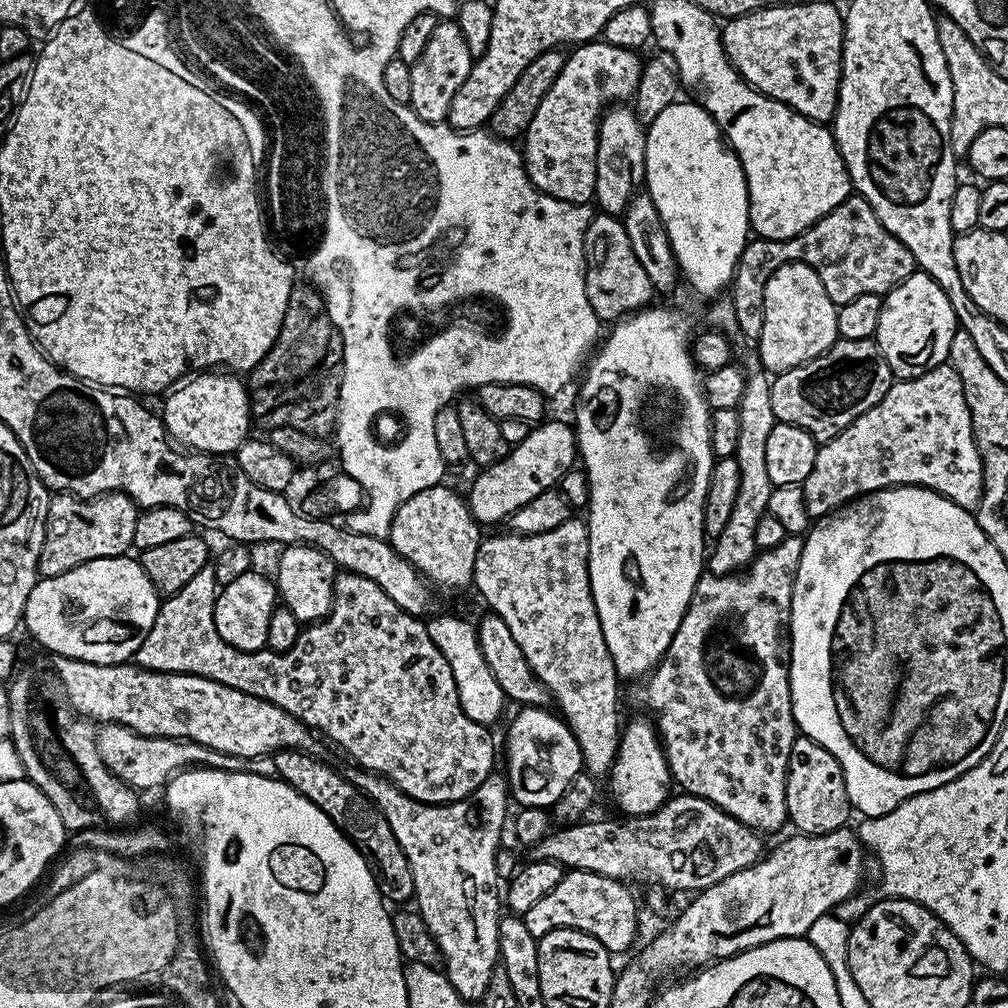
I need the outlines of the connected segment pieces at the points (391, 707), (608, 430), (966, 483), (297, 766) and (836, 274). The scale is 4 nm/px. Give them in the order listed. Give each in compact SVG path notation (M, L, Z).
M209 566L198 570L198 574L194 574L194 578L190 578L190 582L186 582L186 586L182 586L182 590L178 590L178 594L167 597L161 603L158 614L154 618L154 626L150 626L150 634L146 634L142 646L138 646L134 657L135 663L139 664L141 668L148 668L151 672L181 672L191 676L210 678L222 686L242 690L242 694L262 698L266 702L286 710L286 714L301 720L307 728L312 729L313 733L320 735L321 732L330 743L345 748L349 758L356 763L357 769L384 777L394 786L401 788L407 796L423 804L453 804L455 800L466 798L475 788L485 784L493 775L492 767L496 764L496 744L492 741L491 734L488 733L491 731L485 725L474 722L468 717L466 710L462 710L458 698L458 686L454 682L450 662L446 662L446 658L442 658L442 650L438 650L438 646L434 646L428 633L427 623L421 617L412 616L406 610L402 610L402 606L394 603L386 594L386 590L382 590L382 586L378 586L378 582L370 582L370 578L362 578L362 574L341 571L334 582L330 610L325 614L323 620L317 620L301 627L298 640L294 642L294 646L290 646L290 650L285 652L271 650L243 652L226 642L222 642L222 637L218 635L218 626L214 626L214 602L217 591L216 575L212 567Z
M649 306L627 318L621 319L608 337L605 335L604 349L591 357L592 365L580 384L580 401L576 404L576 420L574 431L579 459L584 472L588 476L588 507L586 523L590 538L590 554L588 555L588 573L594 606L598 610L598 618L602 626L602 634L606 638L606 646L610 650L610 658L616 667L616 674L621 678L627 676L647 677L656 663L666 654L678 626L688 609L690 598L694 594L694 586L706 568L706 537L704 534L704 507L706 506L706 490L710 486L710 474L714 457L712 454L712 412L708 400L704 396L701 373L690 351L690 332L688 336L688 320L680 312L671 312L668 308Z
M947 362L939 364L936 368L931 368L926 374L922 374L913 380L896 380L882 398L882 402L878 402L870 410L866 410L866 414L862 414L854 422L850 422L850 426L846 426L846 430L838 433L833 440L823 441L816 450L814 470L810 470L810 474L804 479L802 485L804 497L806 498L806 510L809 517L812 518L823 518L835 512L836 509L842 508L862 496L867 496L869 492L877 492L883 488L906 488L909 486L928 488L930 491L946 497L950 502L969 510L974 510L979 506L980 499L984 493L984 463L974 438L970 410L966 406L966 394L962 394L962 378L958 378L958 374L952 369L952 365Z
M282 748L273 752L271 760L276 767L275 775L302 793L314 806L318 806L337 828L352 841L353 846L362 854L362 858L370 866L374 874L374 882L385 901L404 904L415 897L414 874L410 874L410 862L406 862L406 854L402 854L402 846L398 846L398 838L394 838L394 830L390 830L390 822L381 814L379 808L372 803L370 797L364 795L347 775L335 772L324 760L319 760L308 750Z
M858 194L847 196L841 204L834 206L830 214L804 233L802 243L803 263L818 273L822 286L826 286L826 294L830 294L837 306L850 302L850 298L858 298L858 294L886 294L917 271L910 250L906 250L906 246L878 222L878 214L874 214L870 202Z

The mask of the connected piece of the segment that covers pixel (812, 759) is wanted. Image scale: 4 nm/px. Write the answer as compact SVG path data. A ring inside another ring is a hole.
M803 734L797 735L794 746L790 746L790 762L786 778L786 806L791 827L796 827L793 829L805 836L824 836L849 823L850 805L846 794L846 778L842 774L842 766L838 762L838 758L834 758L834 754L830 754L830 750L826 750L821 744Z

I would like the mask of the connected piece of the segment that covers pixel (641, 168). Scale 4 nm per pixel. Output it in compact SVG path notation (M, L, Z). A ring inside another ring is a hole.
M612 106L600 117L594 204L603 215L623 217L626 206L645 183L647 137L646 128L640 124L631 107Z

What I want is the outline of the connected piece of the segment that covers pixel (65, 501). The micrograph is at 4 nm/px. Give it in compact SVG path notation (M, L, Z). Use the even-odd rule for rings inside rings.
M105 492L103 496L95 496L93 500L81 500L79 496L70 496L67 494L56 494L48 501L48 519L44 525L44 541L42 542L42 550L40 557L36 563L36 571L41 577L57 576L58 574L66 574L66 570L74 570L78 566L82 566L86 562L90 562L94 558L110 558L111 556L125 555L132 548L134 542L134 526L138 515L138 506L124 492Z

